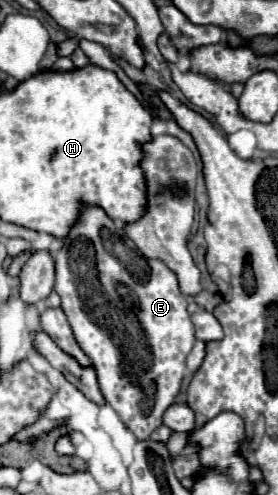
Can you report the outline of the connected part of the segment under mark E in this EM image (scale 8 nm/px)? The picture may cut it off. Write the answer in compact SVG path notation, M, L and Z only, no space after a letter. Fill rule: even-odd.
M86 207L66 239L68 245L56 257L54 291L62 299L62 309L78 345L96 369L104 399L118 411L124 425L132 429L138 439L148 439L150 433L162 425L162 413L174 403L174 397L180 391L186 369L184 361L196 341L186 311L188 299L182 295L174 271L160 259L146 259L122 227L118 227L100 207ZM104 235L110 237L110 249L104 243Z

